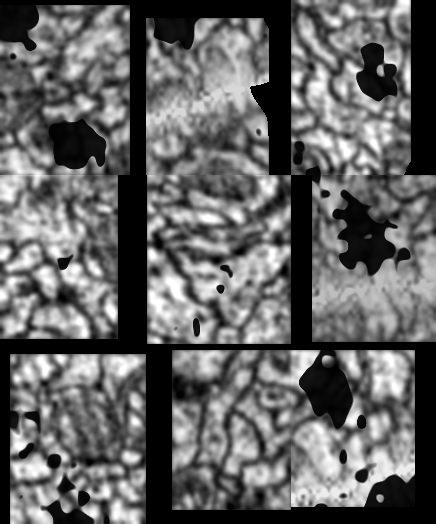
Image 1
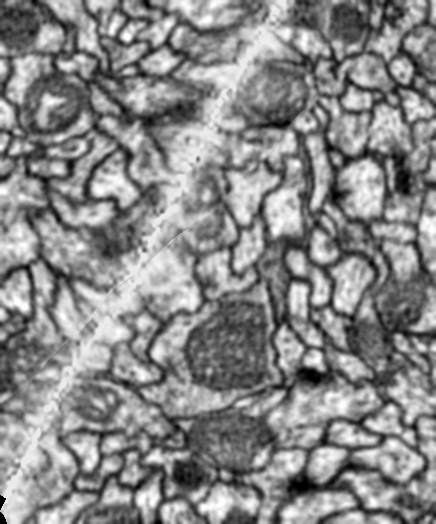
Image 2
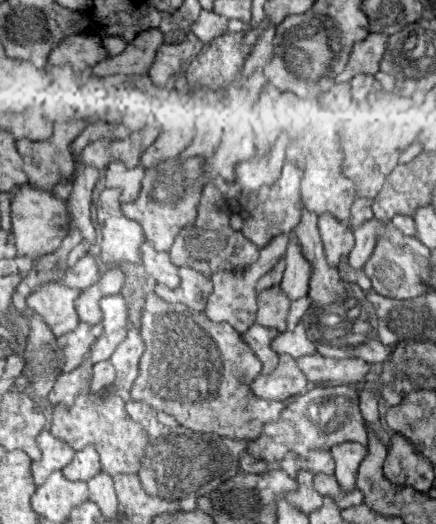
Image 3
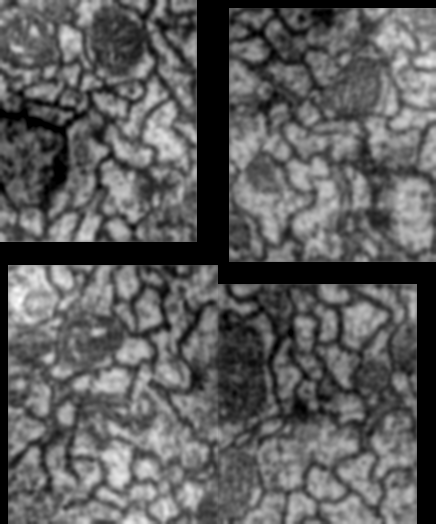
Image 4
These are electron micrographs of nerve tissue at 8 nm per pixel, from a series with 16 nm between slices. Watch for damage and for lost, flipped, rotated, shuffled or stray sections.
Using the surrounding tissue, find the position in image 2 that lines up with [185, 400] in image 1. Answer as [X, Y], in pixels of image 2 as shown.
[172, 125]

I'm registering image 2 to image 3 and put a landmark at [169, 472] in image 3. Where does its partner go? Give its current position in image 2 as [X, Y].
[239, 447]

